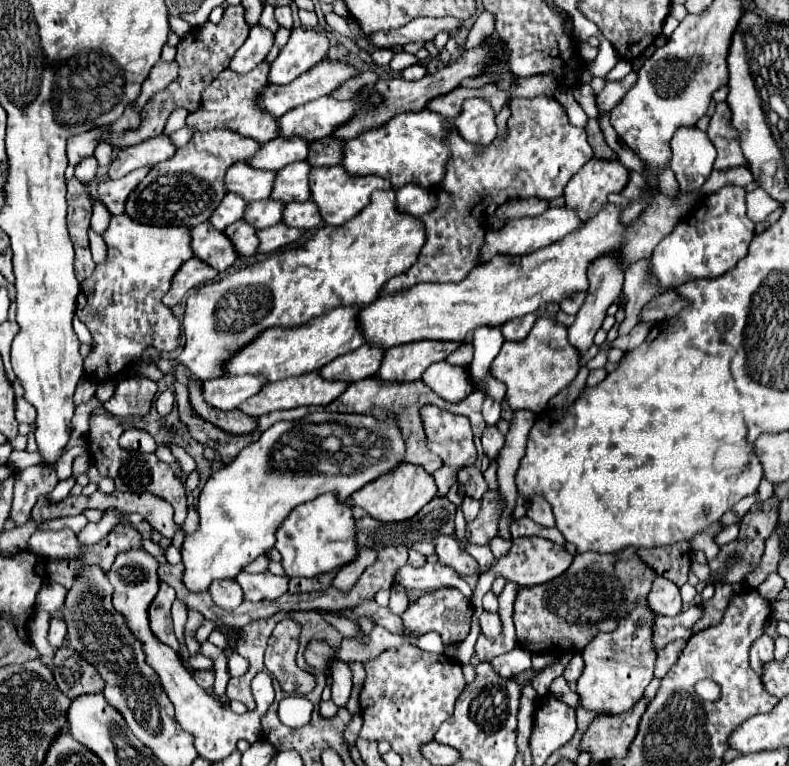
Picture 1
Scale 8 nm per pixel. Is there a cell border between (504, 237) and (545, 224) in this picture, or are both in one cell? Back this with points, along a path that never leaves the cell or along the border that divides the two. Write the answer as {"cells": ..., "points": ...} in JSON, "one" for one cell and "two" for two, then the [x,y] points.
{"cells":"one","points":[[526,233]]}

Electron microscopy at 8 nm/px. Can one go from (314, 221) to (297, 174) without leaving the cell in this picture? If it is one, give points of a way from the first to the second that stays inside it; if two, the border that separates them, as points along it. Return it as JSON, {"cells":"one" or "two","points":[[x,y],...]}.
{"cells":"two","points":[[284,205],[293,202],[305,203],[307,202],[307,200],[310,200]]}

